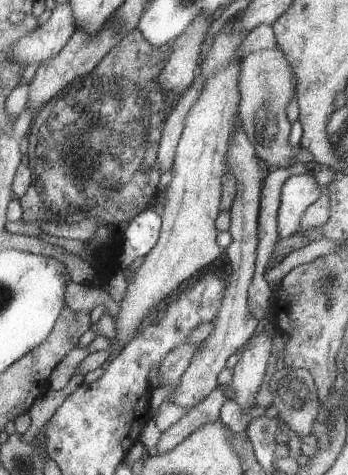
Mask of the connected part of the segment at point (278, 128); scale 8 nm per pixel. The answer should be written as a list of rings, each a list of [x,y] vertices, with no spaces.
[[[264,49],[256,53],[248,53],[248,57],[241,60],[242,80],[239,82],[242,91],[242,127],[248,133],[250,141],[263,161],[271,169],[287,169],[299,161],[296,159],[299,144],[295,147],[288,143],[291,119],[288,117],[288,105],[297,97],[297,75],[288,61],[286,53],[280,49]]]

